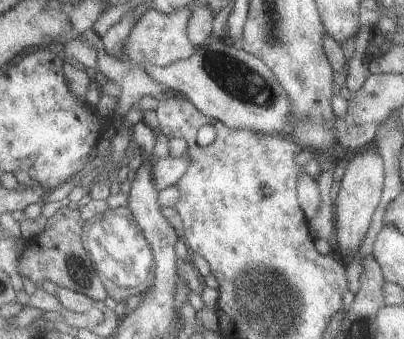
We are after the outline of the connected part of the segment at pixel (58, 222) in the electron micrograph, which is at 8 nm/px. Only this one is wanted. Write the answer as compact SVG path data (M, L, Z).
M68 206L58 209L54 215L47 218L44 230L28 239L26 247L21 252L17 271L22 278L28 278L39 286L44 280L50 280L59 287L86 295L93 301L102 300L107 296L107 290L98 276L89 252L82 244L82 230L85 220L79 209L73 210Z

